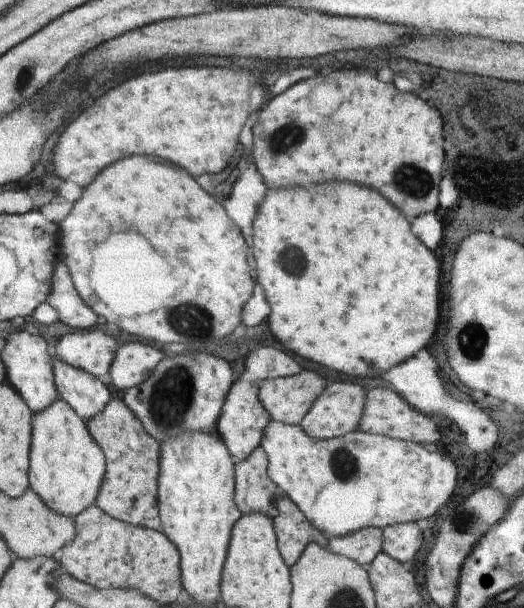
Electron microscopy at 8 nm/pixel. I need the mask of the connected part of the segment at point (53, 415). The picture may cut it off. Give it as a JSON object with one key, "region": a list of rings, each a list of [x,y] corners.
{"region":[[[62,398],[32,416],[29,487],[58,514],[74,519],[98,498],[106,474],[105,456],[92,438],[86,421]]]}

